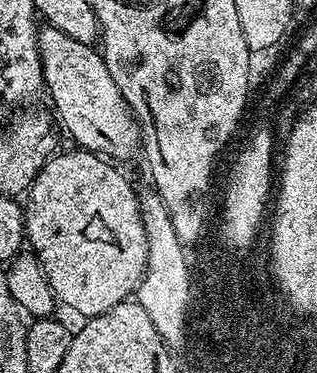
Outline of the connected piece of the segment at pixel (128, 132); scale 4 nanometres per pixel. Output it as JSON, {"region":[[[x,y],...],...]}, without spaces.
{"region":[[[45,25],[37,32],[45,91],[53,98],[52,110],[65,131],[83,151],[94,151],[110,161],[138,158],[142,150],[141,127],[127,105],[119,85],[111,78],[104,54],[96,46],[75,41],[59,29]]]}

